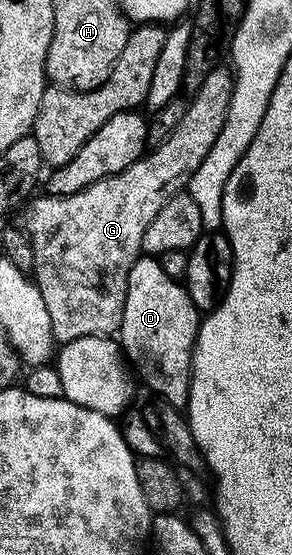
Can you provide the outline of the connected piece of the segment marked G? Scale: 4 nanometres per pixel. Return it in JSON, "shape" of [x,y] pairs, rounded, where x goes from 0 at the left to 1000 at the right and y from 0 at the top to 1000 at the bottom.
{"shape":[[[760,119],[726,123],[695,153],[651,175],[634,213],[606,220],[606,234],[579,241],[565,258],[527,261],[483,286],[455,292],[455,299],[414,306],[414,314],[387,314],[264,350],[123,351],[89,369],[86,416],[113,436],[120,467],[113,503],[140,523],[140,537],[154,537],[154,553],[168,559],[168,580],[182,587],[192,614],[226,616],[298,604],[377,607],[404,600],[428,551],[442,486],[490,454],[497,414],[510,409],[510,400],[524,400],[538,378],[551,378],[551,371],[565,371],[579,357],[637,341],[658,310],[675,306],[675,299],[688,299],[688,292],[702,292],[702,277],[729,270],[729,256],[743,256],[743,241],[757,241],[757,227],[771,227],[801,153],[801,135],[781,124],[774,130]]]}

